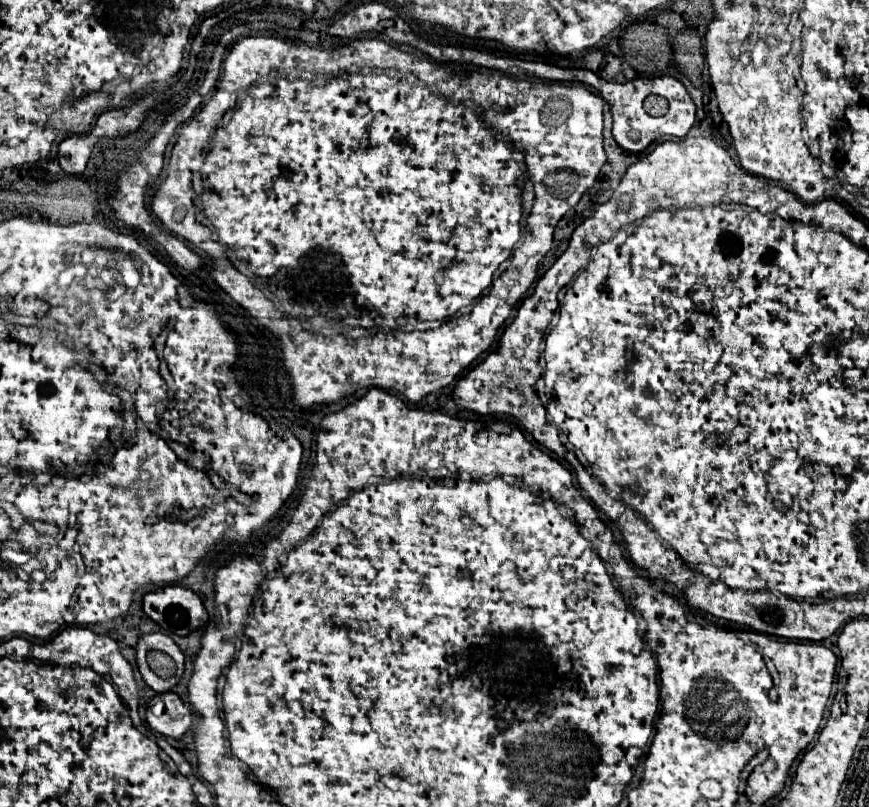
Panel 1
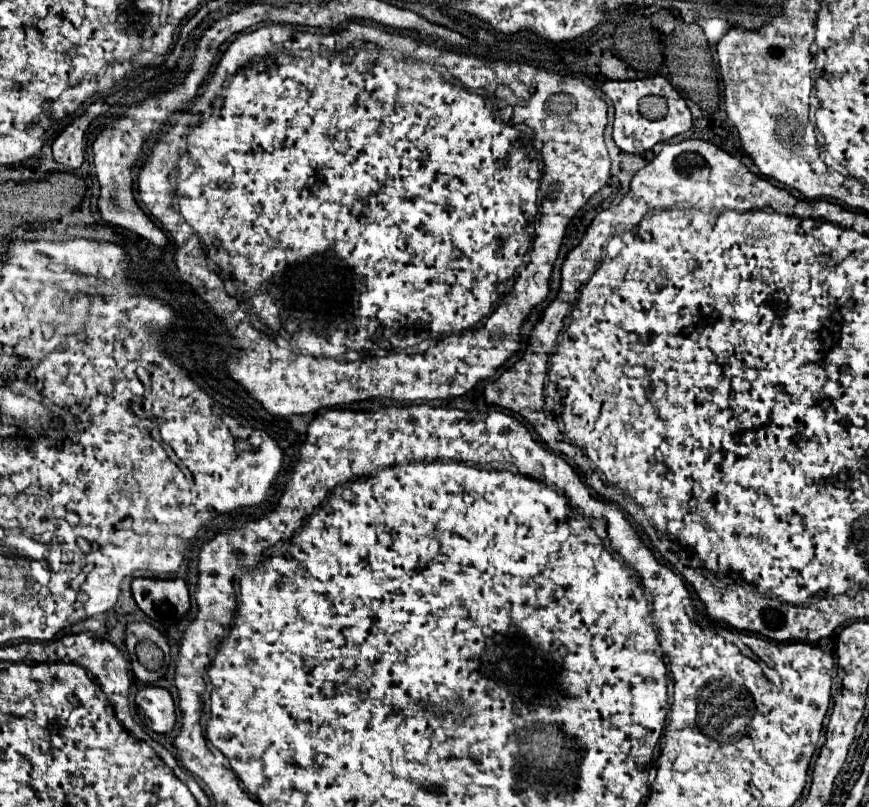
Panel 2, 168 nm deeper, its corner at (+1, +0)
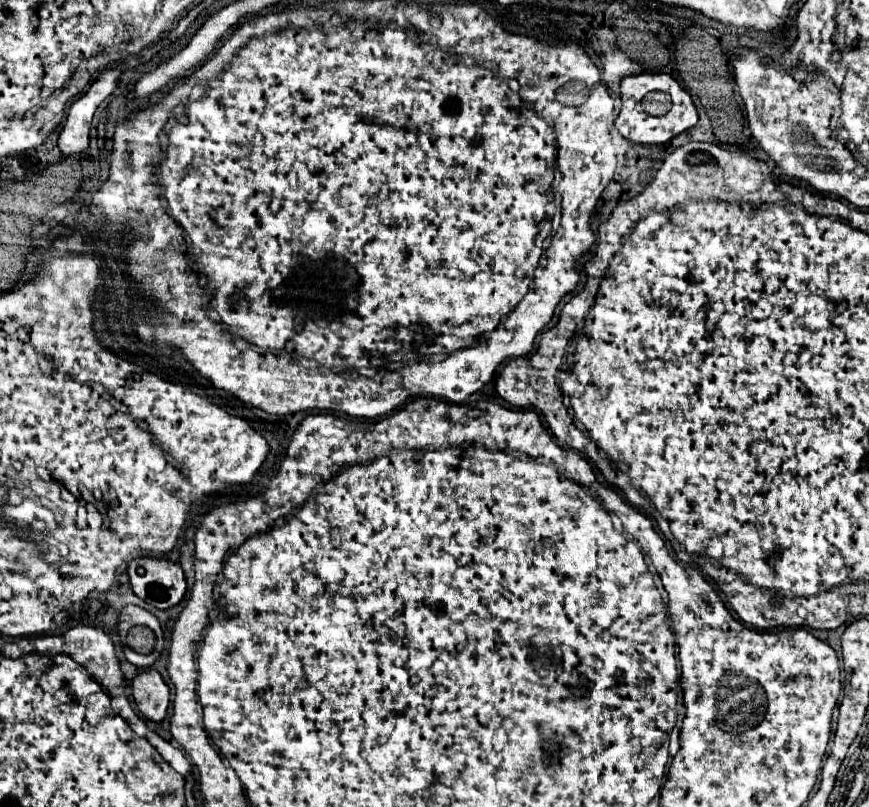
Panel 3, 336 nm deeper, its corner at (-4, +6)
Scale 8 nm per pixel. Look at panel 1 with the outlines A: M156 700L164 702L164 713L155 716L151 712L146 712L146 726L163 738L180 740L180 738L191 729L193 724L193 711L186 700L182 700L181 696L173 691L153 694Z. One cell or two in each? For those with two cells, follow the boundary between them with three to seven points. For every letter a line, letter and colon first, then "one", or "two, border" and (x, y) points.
A: one

